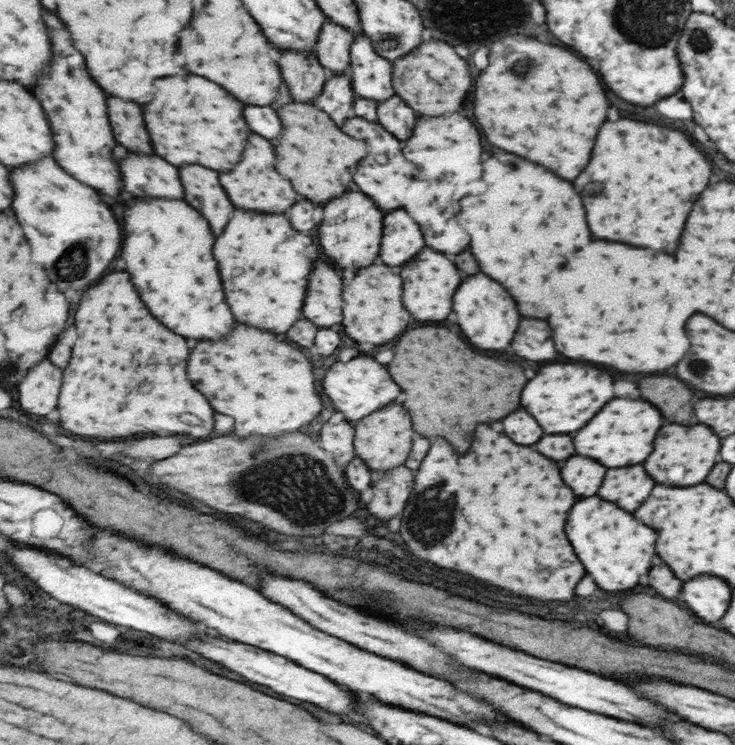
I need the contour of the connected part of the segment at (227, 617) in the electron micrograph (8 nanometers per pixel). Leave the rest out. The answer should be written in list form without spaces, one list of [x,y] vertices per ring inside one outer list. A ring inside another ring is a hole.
[[[97,528],[97,560],[109,570],[109,578],[117,580],[141,594],[149,594],[159,598],[159,602],[171,606],[173,610],[189,616],[197,622],[205,622],[209,628],[219,630],[221,634],[257,646],[261,650],[269,650],[277,656],[289,658],[295,664],[323,674],[335,684],[343,684],[353,692],[367,692],[375,700],[383,704],[393,704],[399,708],[413,708],[411,712],[429,712],[429,716],[441,716],[443,720],[453,720],[453,724],[467,724],[475,728],[477,724],[505,724],[505,726],[521,726],[495,710],[493,706],[477,700],[461,690],[455,690],[445,680],[437,680],[425,674],[419,674],[403,664],[393,660],[369,654],[351,646],[345,640],[329,636],[325,632],[315,630],[311,624],[291,614],[287,608],[265,600],[257,590],[245,586],[243,582],[231,580],[217,570],[205,568],[197,562],[189,562],[181,556],[171,556],[167,550],[149,548],[133,538],[121,536],[111,530]],[[109,566],[109,568],[107,568]]]

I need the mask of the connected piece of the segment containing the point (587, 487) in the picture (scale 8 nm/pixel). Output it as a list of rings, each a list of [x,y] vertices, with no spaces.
[[[571,456],[561,466],[561,476],[565,476],[565,484],[577,492],[577,496],[587,498],[593,496],[603,480],[605,468],[589,458]]]

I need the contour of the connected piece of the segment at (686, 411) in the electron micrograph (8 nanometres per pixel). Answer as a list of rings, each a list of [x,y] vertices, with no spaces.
[[[645,376],[637,382],[639,394],[643,400],[649,400],[651,404],[657,404],[661,412],[665,412],[665,418],[675,424],[689,424],[691,422],[691,394],[675,378],[665,376]]]

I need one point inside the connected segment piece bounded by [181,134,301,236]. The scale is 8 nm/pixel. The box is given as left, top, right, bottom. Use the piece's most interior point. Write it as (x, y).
(254, 185)

